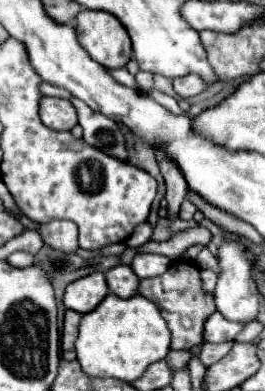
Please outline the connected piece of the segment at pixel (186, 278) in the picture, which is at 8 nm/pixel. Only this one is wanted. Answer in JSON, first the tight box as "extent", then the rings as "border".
{"extent":[139,260,215,350],"border":[[[173,260],[167,274],[141,280],[139,294],[155,302],[157,308],[161,310],[161,316],[165,318],[173,334],[171,340],[173,350],[189,350],[203,340],[203,324],[215,312],[215,302],[213,302],[213,294],[207,294],[201,286],[199,266],[195,262]]]}

